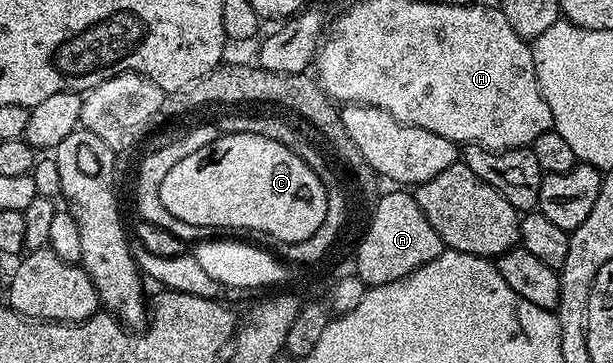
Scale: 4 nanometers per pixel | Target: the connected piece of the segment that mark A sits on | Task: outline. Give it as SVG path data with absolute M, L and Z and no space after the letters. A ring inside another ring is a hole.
M391 189L381 194L379 202L374 204L371 220L367 223L367 232L355 251L354 274L367 287L385 285L389 281L397 281L413 269L433 261L444 251L441 237L429 225L425 213L417 205L414 194L407 189Z

